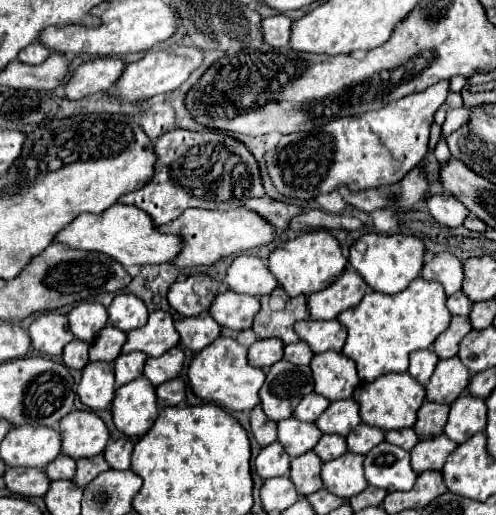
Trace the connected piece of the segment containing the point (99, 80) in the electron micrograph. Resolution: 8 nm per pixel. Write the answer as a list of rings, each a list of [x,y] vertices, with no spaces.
[[[100,57],[82,63],[66,85],[66,97],[82,99],[90,93],[108,91],[116,83],[116,79],[120,79],[124,67],[126,63],[118,57]]]

